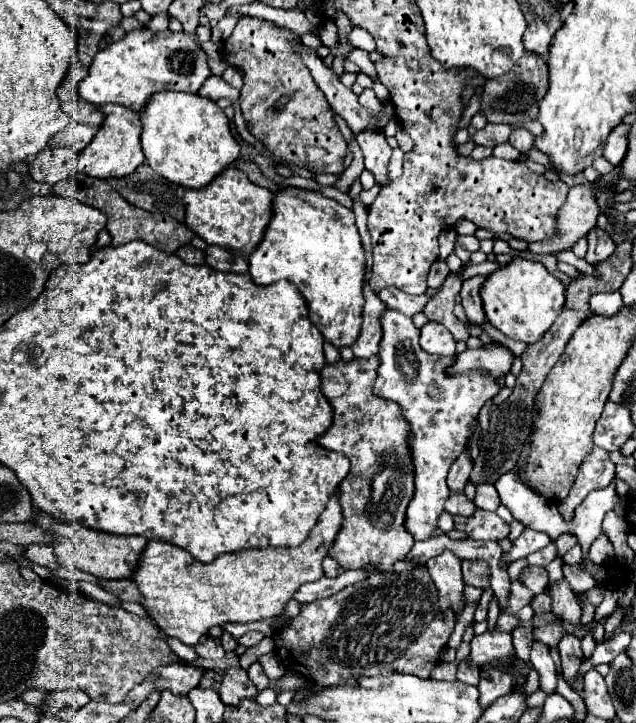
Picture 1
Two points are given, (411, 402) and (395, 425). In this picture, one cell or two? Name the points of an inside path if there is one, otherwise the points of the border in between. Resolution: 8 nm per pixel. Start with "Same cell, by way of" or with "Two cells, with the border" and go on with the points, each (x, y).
Two cells, with the border (380, 358), (380, 367), (377, 369), (377, 378), (373, 385), (373, 391), (378, 396), (399, 404), (401, 406), (401, 413), (409, 422), (415, 476)

